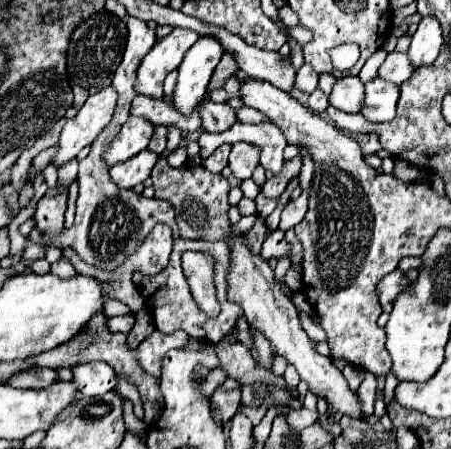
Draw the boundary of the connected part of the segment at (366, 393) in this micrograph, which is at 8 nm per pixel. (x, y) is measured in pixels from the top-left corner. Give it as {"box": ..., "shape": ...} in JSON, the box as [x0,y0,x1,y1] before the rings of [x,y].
{"box":[358,373,376,417],"shape":[[[366,373],[362,385],[358,387],[358,395],[360,395],[360,401],[364,403],[364,415],[370,417],[376,401],[376,375]]]}

